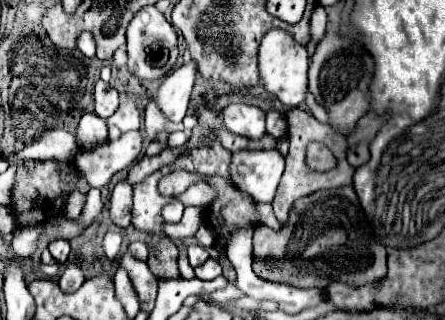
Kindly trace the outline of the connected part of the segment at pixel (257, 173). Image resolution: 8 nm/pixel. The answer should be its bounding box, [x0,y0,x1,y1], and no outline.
[229,149,285,203]

